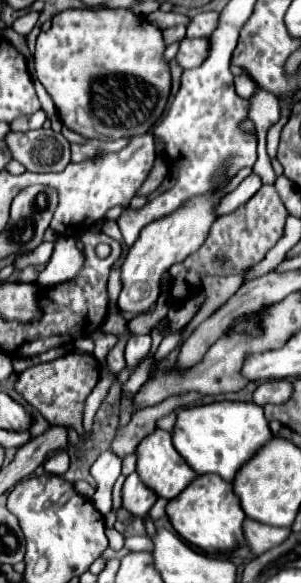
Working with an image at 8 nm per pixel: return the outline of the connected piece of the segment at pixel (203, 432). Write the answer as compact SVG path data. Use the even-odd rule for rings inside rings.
M211 402L177 412L173 428L173 446L197 474L219 474L231 482L237 470L267 442L271 440L269 424L263 408L253 402Z

